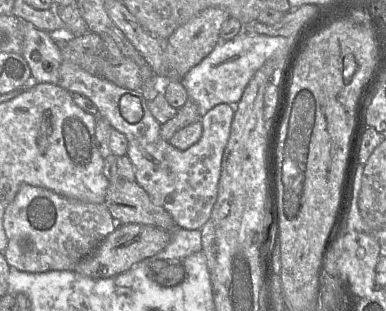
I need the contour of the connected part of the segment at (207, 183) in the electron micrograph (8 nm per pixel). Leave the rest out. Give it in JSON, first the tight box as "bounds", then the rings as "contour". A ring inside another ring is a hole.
{"bounds":[20,19,234,230],"contour":[[[20,19],[23,36],[22,56],[27,61],[31,74],[38,83],[51,83],[70,93],[81,94],[90,99],[98,109],[98,116],[106,119],[112,128],[124,134],[128,141],[127,156],[131,160],[136,182],[148,193],[151,200],[163,207],[173,218],[177,227],[187,230],[201,230],[209,220],[218,196],[218,183],[221,176],[222,157],[229,140],[234,106],[218,104],[201,117],[202,136],[186,150],[179,150],[160,137],[161,124],[153,117],[141,91],[119,87],[100,76],[94,76],[78,65],[67,60],[49,33],[38,29],[32,23]]]}

